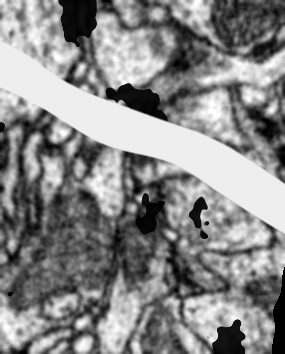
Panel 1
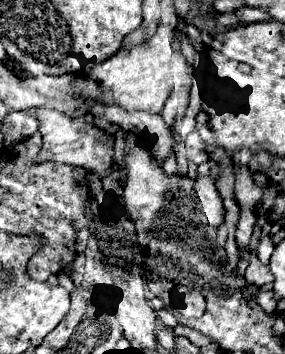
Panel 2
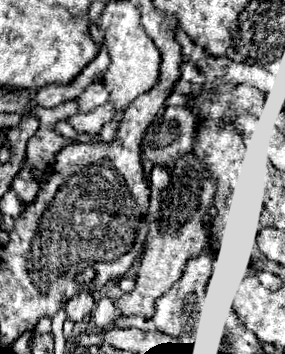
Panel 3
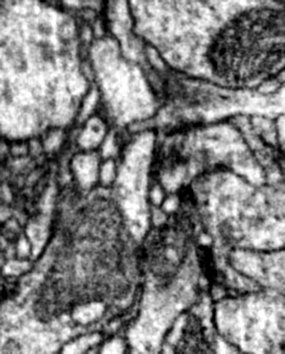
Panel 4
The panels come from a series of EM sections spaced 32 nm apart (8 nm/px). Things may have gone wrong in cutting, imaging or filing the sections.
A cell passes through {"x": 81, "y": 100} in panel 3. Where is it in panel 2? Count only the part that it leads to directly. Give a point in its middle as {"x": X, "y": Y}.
{"x": 194, "y": 151}

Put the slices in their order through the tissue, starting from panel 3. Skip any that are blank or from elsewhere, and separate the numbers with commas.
3, 4, 1, 2

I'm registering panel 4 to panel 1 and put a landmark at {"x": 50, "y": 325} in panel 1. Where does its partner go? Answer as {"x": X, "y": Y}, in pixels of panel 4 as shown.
{"x": 78, "y": 332}

